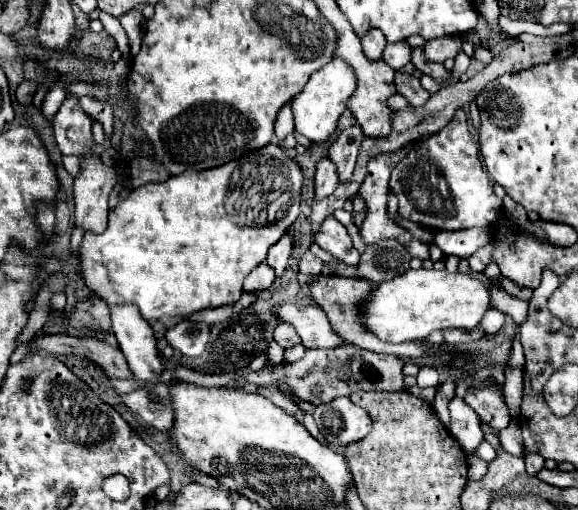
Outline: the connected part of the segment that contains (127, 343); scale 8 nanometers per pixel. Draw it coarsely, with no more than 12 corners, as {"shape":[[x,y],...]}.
{"shape":[[135,305],[111,307],[133,379],[149,389],[165,371],[149,323]]}

